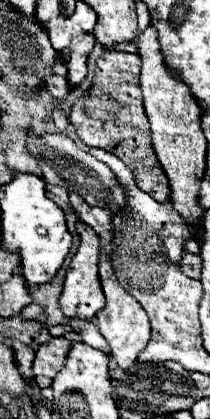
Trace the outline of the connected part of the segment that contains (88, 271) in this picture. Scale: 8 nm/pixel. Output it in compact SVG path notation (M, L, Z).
M77 221L77 231L81 235L81 245L77 249L77 255L71 261L71 271L65 275L65 285L61 293L61 307L65 317L81 317L81 319L93 319L99 309L105 305L105 295L99 281L99 257L101 257L101 241L99 235L83 221Z

